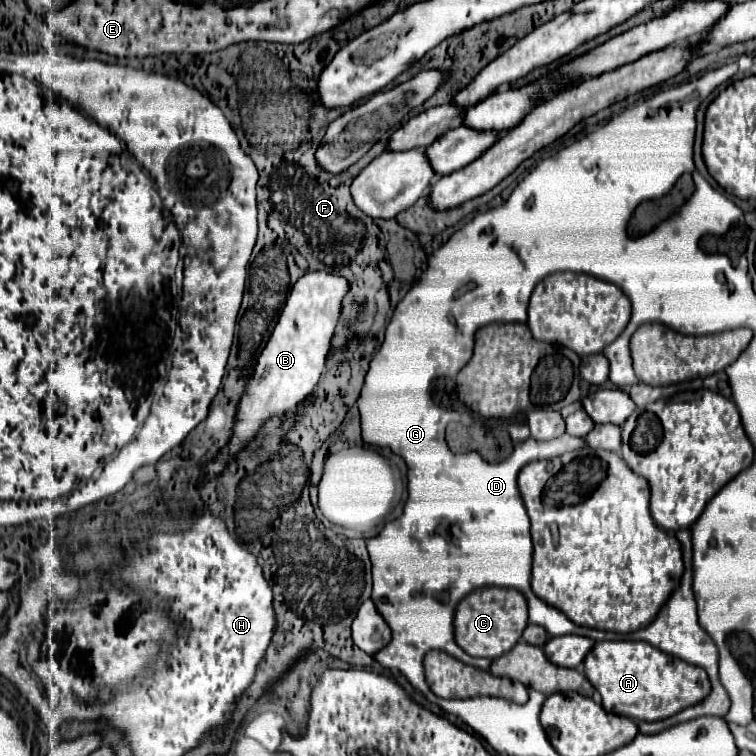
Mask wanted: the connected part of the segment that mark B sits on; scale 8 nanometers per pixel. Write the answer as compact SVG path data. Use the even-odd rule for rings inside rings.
M307 272L303 278L295 282L283 306L279 322L261 356L257 358L253 374L245 386L243 398L239 402L239 418L233 430L233 438L227 444L227 448L223 448L221 454L205 468L205 476L219 476L223 468L231 462L231 458L223 456L227 454L227 450L237 454L237 450L241 450L255 436L255 432L267 418L295 408L303 398L307 398L313 392L325 368L325 356L347 290L349 284L345 278L327 272Z

